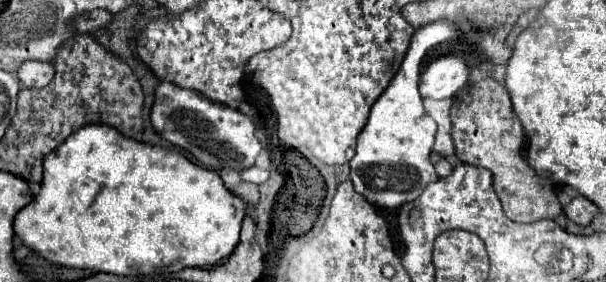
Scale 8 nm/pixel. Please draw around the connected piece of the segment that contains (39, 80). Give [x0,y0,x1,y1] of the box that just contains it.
[18,61,54,89]

